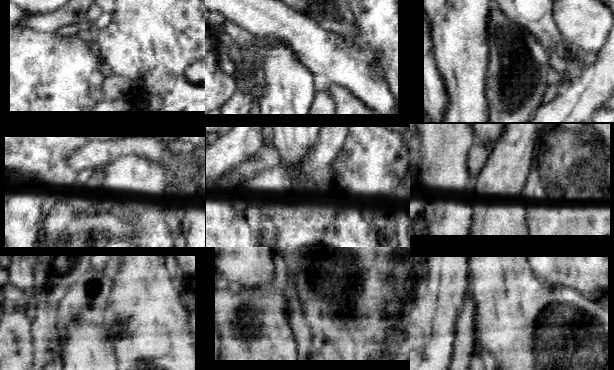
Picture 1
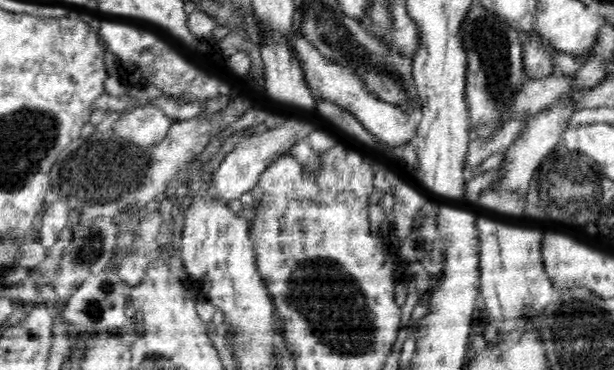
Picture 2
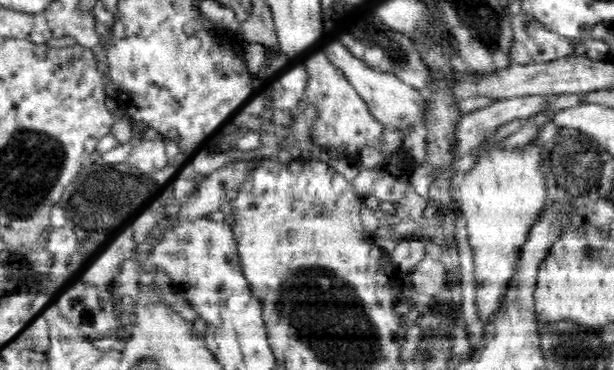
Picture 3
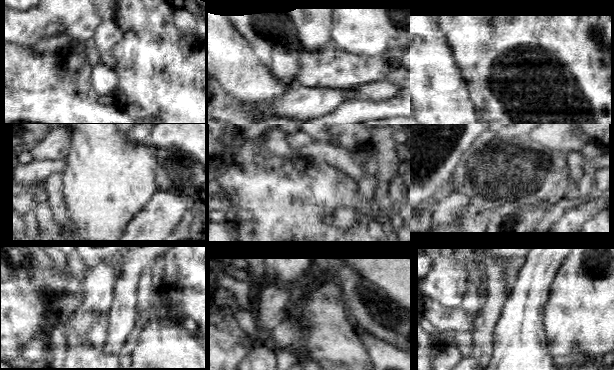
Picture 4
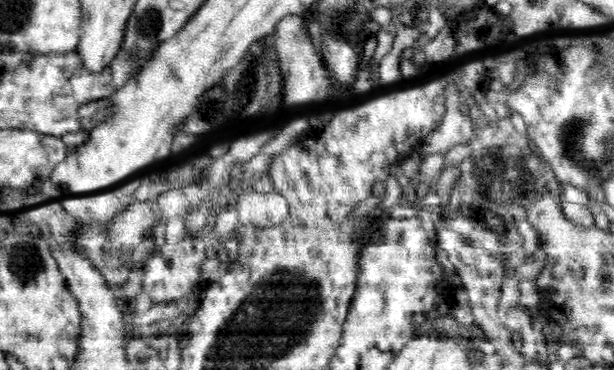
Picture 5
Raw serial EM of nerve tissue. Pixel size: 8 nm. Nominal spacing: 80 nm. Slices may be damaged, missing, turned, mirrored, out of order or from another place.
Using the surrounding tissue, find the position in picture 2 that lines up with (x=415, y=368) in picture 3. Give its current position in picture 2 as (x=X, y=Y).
(x=423, y=360)

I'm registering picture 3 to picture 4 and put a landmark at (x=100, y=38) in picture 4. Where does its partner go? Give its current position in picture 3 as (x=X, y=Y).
(x=103, y=44)

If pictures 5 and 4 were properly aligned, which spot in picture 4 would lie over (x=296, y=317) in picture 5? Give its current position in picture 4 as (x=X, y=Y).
(x=518, y=99)

